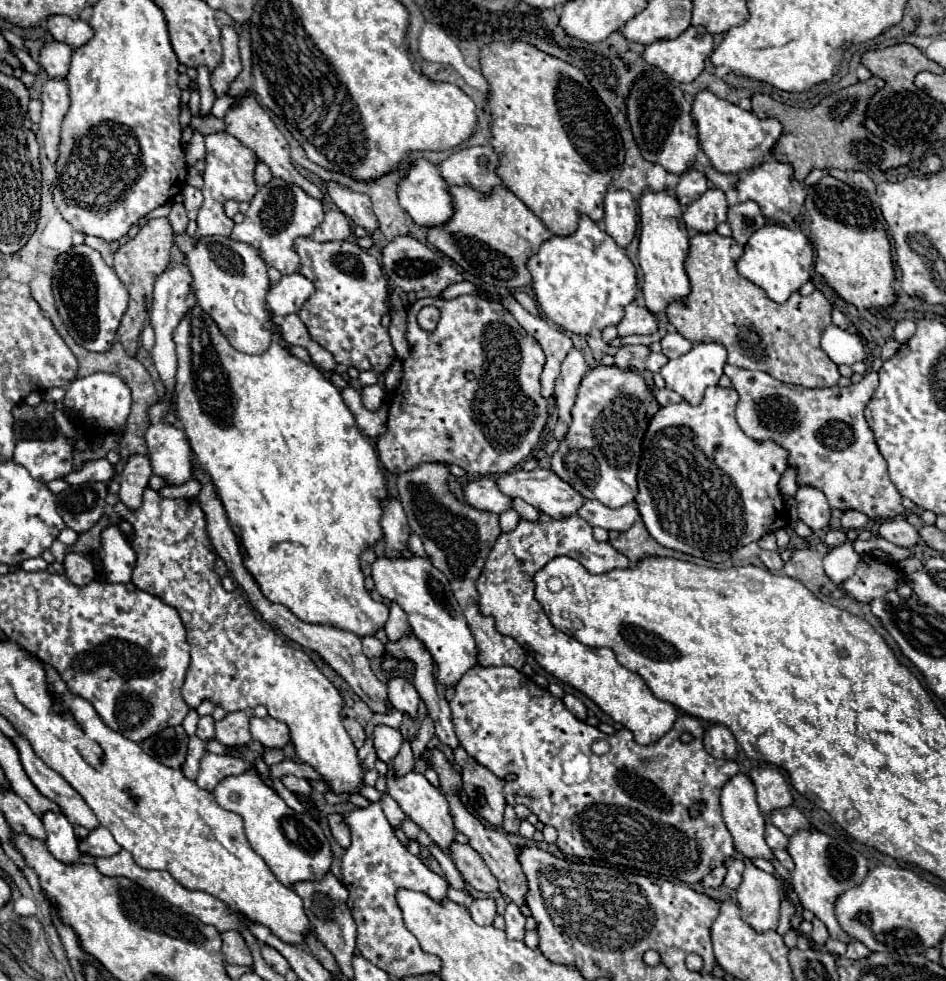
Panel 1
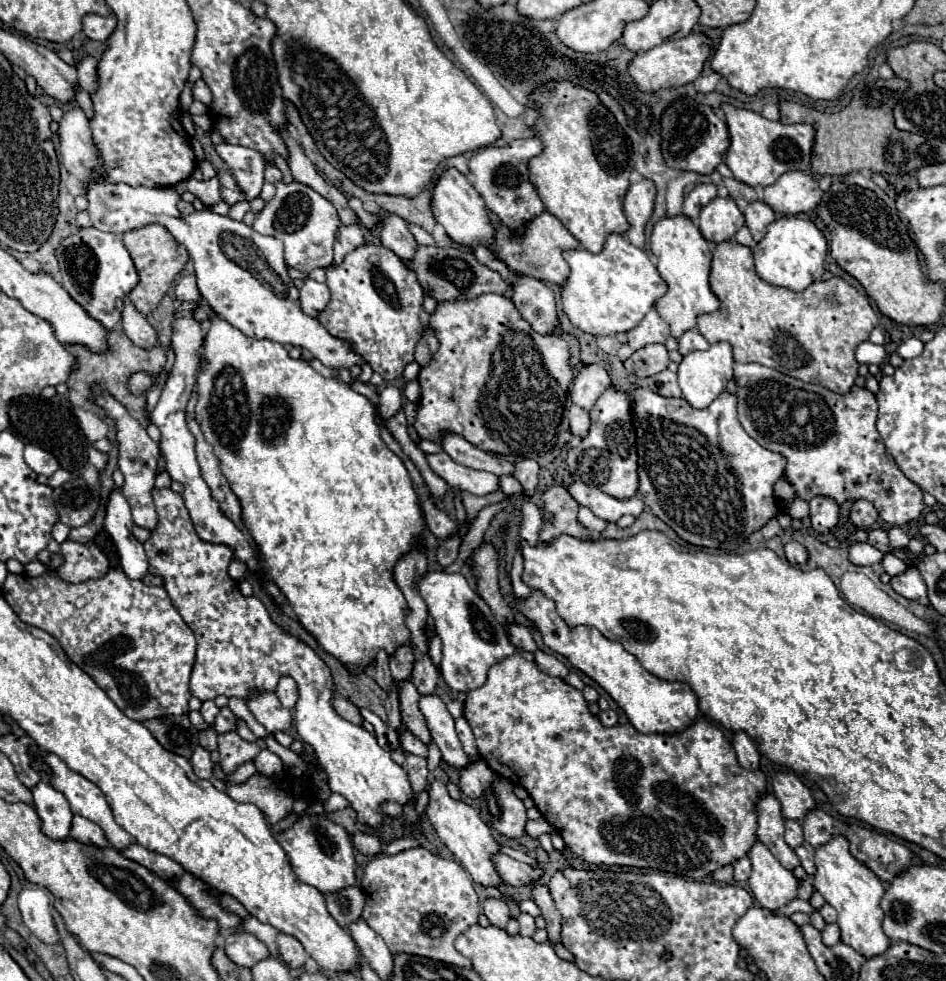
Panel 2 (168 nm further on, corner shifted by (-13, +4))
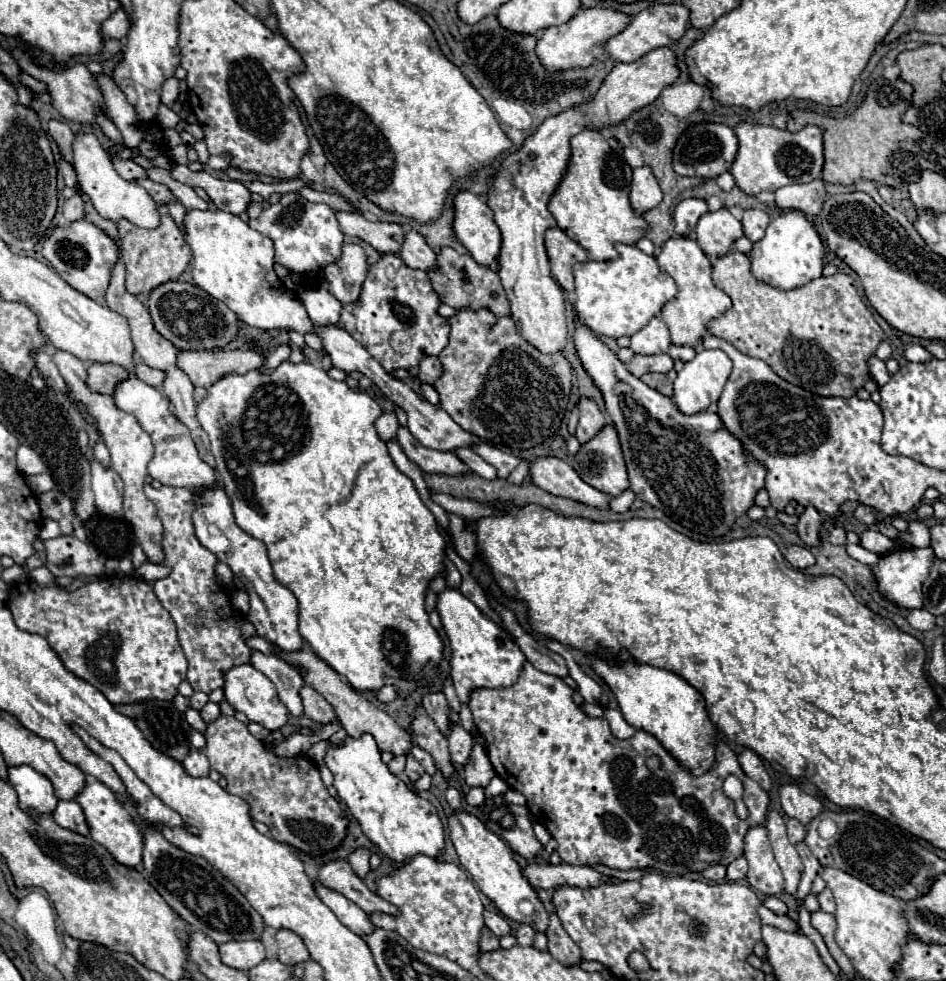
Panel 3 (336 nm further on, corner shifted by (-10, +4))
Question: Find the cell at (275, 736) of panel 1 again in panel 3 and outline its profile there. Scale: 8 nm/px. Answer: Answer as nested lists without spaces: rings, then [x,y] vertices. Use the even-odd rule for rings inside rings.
[[[244,664],[244,666],[234,666],[232,670],[226,672],[226,686],[224,686],[224,696],[226,700],[234,706],[234,710],[242,712],[250,722],[258,722],[262,724],[266,730],[280,730],[286,724],[288,718],[288,710],[286,706],[278,700],[276,688],[274,684],[254,666]]]

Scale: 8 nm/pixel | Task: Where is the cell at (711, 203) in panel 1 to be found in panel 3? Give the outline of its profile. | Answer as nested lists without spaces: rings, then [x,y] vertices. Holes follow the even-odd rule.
[[[728,208],[706,212],[696,226],[696,240],[710,258],[728,254],[740,236],[742,224],[728,212]]]

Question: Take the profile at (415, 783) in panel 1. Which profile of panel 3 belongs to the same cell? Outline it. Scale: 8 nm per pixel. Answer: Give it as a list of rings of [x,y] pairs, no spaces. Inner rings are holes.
[[[468,812],[450,814],[448,830],[450,830],[450,840],[458,852],[460,864],[470,872],[480,892],[488,896],[506,918],[512,918],[516,922],[526,922],[534,926],[536,932],[544,932],[548,926],[548,912],[538,900],[536,890],[528,884],[526,878],[522,878],[520,866],[512,858],[510,846],[504,840],[500,840],[494,832],[490,832],[474,814]]]

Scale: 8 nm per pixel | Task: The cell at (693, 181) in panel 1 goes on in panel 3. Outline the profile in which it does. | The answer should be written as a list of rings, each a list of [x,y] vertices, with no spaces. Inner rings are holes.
[[[686,198],[686,200],[678,202],[678,206],[674,208],[676,232],[692,238],[696,222],[704,212],[708,212],[708,204],[704,198]]]

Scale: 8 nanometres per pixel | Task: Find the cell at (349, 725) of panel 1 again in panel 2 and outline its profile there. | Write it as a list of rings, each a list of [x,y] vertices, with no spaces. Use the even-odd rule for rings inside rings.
[[[333,698],[333,708],[335,708],[335,712],[337,712],[341,718],[345,718],[345,720],[351,722],[351,724],[357,724],[357,726],[359,726],[359,724],[363,722],[359,710],[357,710],[355,704],[351,704],[347,698]]]

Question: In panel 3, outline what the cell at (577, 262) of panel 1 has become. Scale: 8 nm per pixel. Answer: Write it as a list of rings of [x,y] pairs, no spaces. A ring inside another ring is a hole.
[[[618,244],[616,250],[620,254],[616,260],[574,264],[576,316],[594,334],[610,338],[632,336],[646,326],[652,316],[658,316],[662,306],[676,296],[676,282],[660,272],[654,256],[648,256],[630,244]]]

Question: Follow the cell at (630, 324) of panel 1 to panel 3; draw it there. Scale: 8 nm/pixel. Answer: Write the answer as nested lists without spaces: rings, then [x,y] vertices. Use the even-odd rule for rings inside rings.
[[[654,316],[642,330],[630,336],[630,348],[636,354],[660,354],[668,352],[670,334],[660,316]]]

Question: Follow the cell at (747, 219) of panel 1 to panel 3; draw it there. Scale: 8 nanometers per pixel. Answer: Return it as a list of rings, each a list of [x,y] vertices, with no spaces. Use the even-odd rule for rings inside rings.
[[[744,210],[742,226],[744,226],[744,234],[750,240],[758,242],[764,236],[768,224],[770,224],[770,216],[764,210]]]

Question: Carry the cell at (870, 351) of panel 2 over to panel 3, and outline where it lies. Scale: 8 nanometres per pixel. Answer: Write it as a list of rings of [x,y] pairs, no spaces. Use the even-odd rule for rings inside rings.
[[[872,354],[872,356],[868,358],[868,368],[870,368],[872,378],[874,378],[880,386],[884,386],[884,384],[890,380],[890,374],[888,374],[888,370],[886,370],[886,364],[884,364],[876,354]]]

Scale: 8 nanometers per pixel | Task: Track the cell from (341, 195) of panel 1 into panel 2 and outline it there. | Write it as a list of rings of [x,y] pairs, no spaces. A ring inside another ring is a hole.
[[[377,210],[377,212],[381,214],[381,222],[383,222],[381,244],[387,246],[389,250],[393,250],[399,258],[413,260],[419,244],[415,242],[413,234],[409,232],[407,222],[403,218],[397,218],[395,214],[385,212],[385,210]]]

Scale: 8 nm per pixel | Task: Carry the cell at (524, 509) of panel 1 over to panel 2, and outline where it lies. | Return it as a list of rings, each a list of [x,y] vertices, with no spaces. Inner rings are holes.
[[[499,476],[499,488],[501,488],[505,494],[523,494],[521,484],[519,484],[513,476]]]

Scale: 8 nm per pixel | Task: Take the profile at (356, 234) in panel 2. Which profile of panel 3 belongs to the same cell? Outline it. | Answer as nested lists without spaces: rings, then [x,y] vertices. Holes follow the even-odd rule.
[[[344,242],[342,258],[338,258],[338,262],[332,262],[330,266],[326,266],[326,270],[322,270],[320,286],[334,294],[342,304],[354,302],[360,294],[366,270],[368,262],[362,246],[356,242]]]

